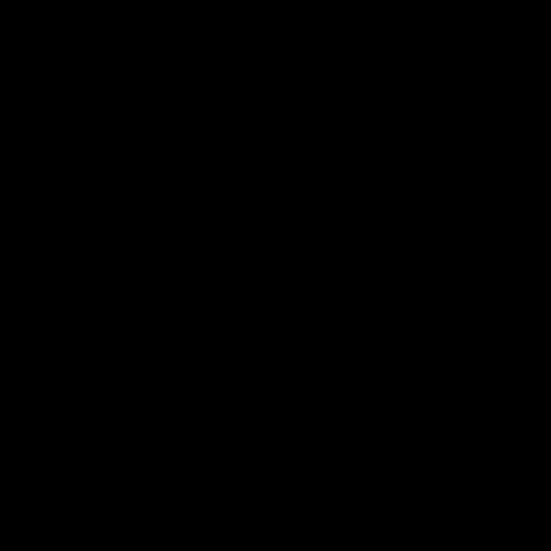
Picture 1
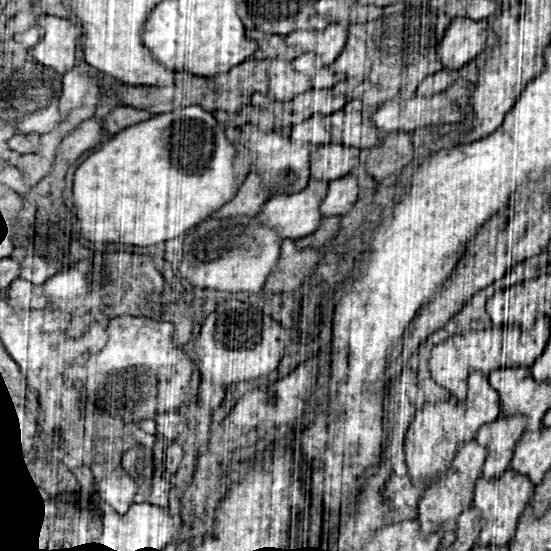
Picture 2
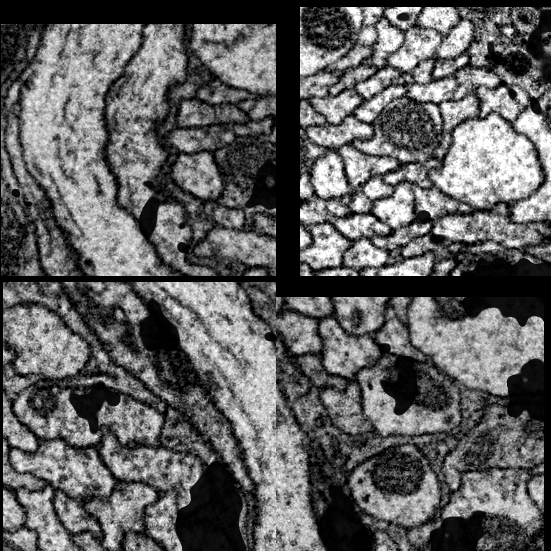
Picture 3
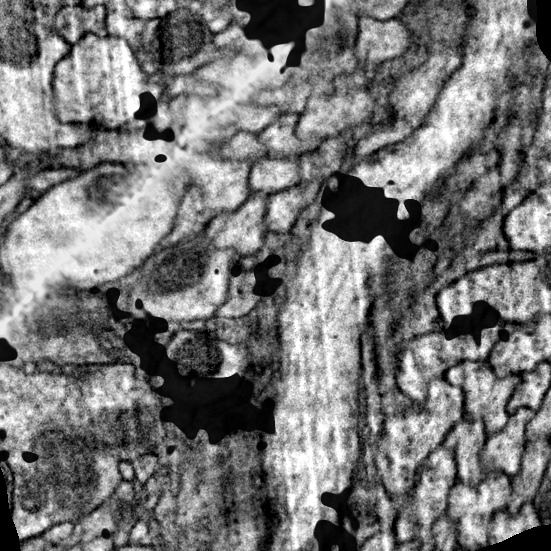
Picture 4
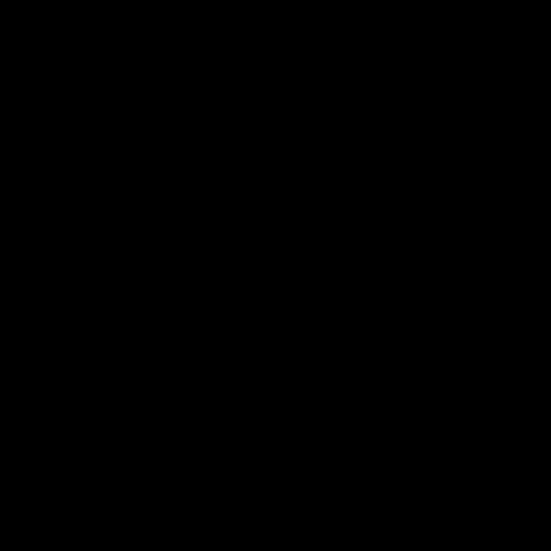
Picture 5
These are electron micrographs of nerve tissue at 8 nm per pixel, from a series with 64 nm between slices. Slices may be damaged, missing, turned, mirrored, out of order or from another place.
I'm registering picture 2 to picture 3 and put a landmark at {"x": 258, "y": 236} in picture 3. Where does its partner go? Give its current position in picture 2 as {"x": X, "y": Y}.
{"x": 402, "y": 97}

